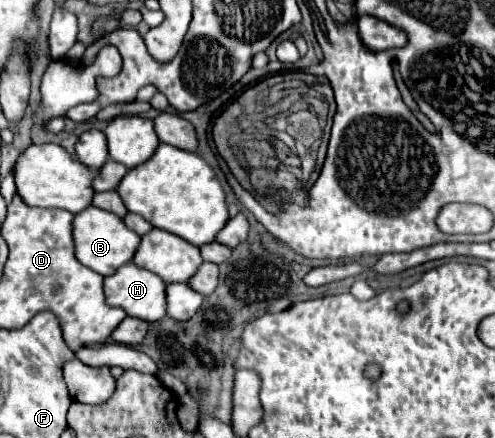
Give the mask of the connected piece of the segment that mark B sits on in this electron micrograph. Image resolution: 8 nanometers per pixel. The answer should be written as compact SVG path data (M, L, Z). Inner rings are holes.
M89 206L83 212L75 214L73 218L73 244L75 244L75 258L85 264L87 268L99 272L101 276L109 276L113 274L119 266L127 264L137 246L139 246L139 236L129 230L123 220L111 212L105 212L101 208Z

